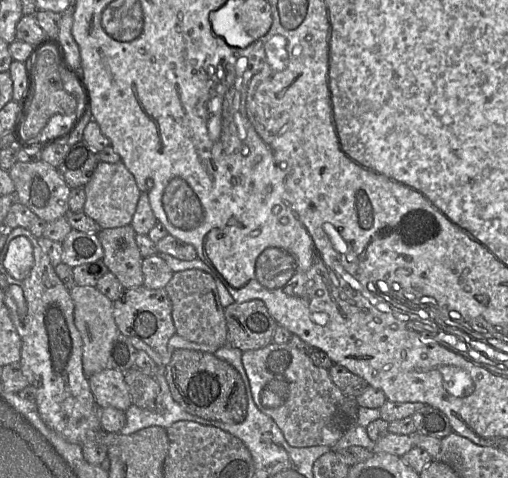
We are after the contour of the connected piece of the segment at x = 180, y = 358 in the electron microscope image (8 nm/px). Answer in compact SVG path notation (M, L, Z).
M187 349L173 352L164 368L173 400L191 415L226 424L242 423L247 414L247 396L239 372L214 354Z

